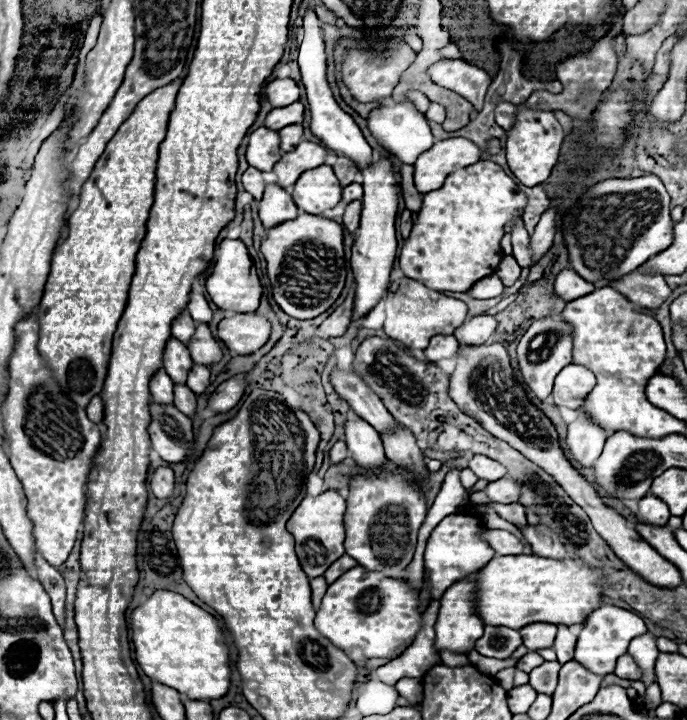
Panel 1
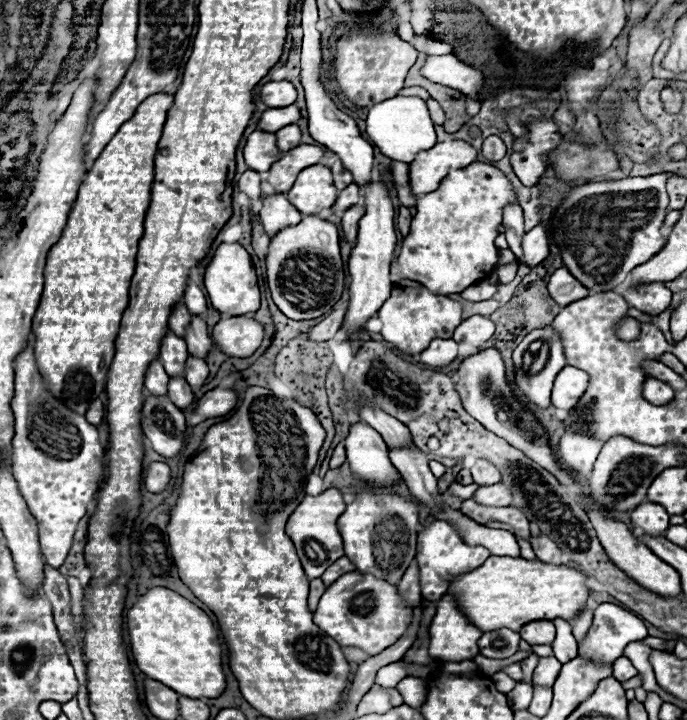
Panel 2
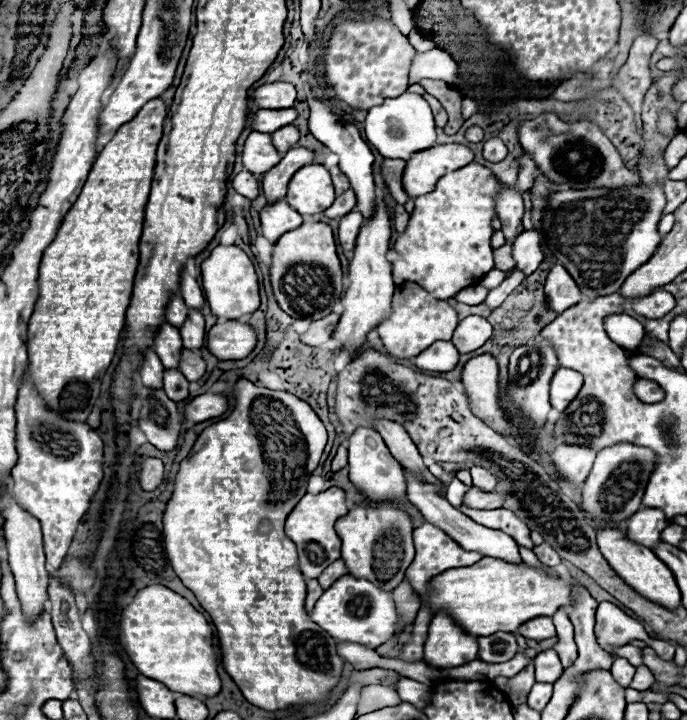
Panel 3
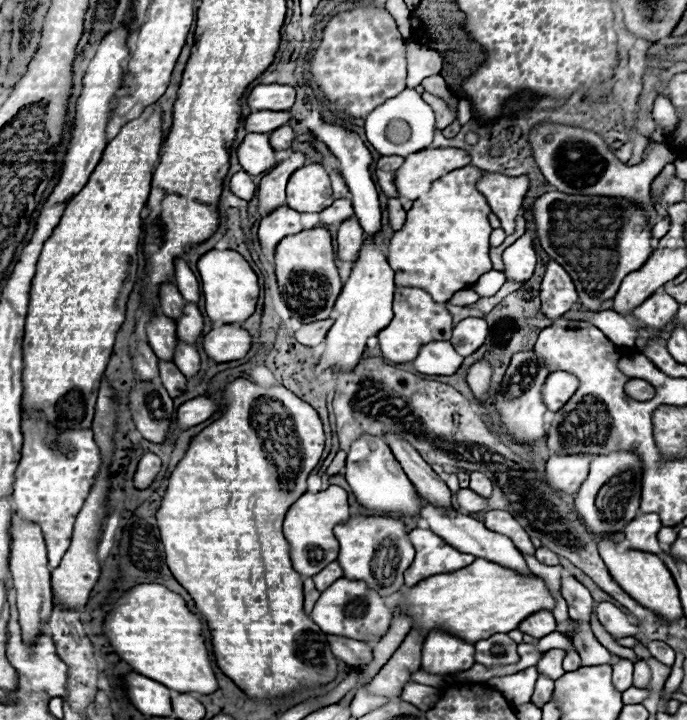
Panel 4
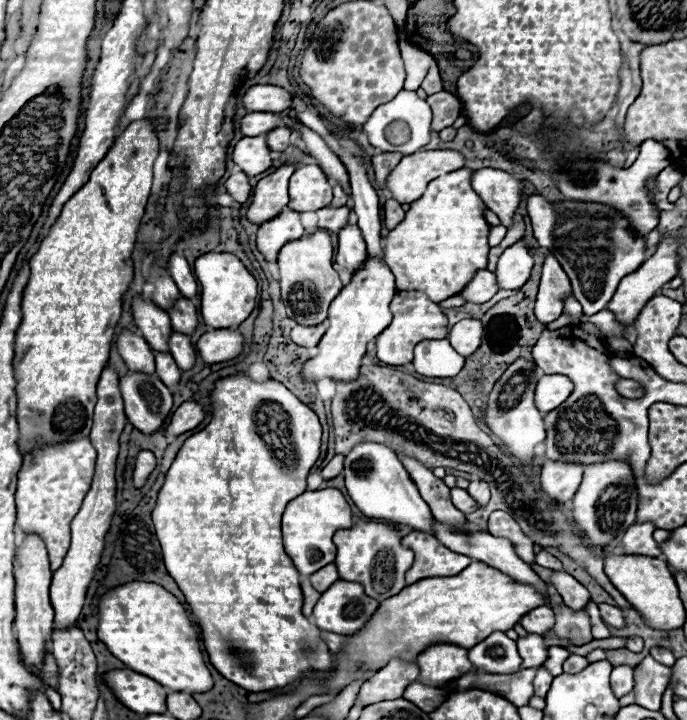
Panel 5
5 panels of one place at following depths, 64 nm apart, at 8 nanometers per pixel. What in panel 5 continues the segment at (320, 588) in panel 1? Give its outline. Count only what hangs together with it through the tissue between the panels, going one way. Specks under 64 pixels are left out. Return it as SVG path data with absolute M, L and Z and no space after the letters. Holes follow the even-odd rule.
M308 578L302 580L302 592L304 592L304 606L302 606L302 612L304 612L304 616L310 616L314 604L316 604L316 600L320 598L320 594L312 588L312 584L310 584Z

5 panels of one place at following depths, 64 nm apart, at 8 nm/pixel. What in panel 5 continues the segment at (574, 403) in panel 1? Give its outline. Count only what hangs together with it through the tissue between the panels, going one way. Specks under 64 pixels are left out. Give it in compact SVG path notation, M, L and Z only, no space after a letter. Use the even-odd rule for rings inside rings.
M546 374L538 380L536 386L536 406L540 406L540 412L548 414L556 410L570 394L572 394L572 380L562 374Z

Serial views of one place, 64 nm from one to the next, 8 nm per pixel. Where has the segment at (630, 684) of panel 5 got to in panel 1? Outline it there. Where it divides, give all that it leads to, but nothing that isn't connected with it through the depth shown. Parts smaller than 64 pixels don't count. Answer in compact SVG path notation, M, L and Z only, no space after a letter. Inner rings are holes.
M624 654L618 660L614 674L624 678L624 680L642 680L642 670L640 670L640 666L634 662L634 658L630 654Z

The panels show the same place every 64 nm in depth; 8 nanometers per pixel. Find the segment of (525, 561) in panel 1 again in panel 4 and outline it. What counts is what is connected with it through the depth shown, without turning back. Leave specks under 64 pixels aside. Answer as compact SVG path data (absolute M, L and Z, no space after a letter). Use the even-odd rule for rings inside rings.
M476 558L470 566L458 572L436 574L422 580L404 592L396 600L396 606L410 612L414 618L412 626L420 626L422 634L428 634L432 628L440 626L446 632L474 644L476 640L484 640L496 632L506 634L516 630L520 622L536 612L550 612L556 606L556 600L540 576L524 576L496 562Z

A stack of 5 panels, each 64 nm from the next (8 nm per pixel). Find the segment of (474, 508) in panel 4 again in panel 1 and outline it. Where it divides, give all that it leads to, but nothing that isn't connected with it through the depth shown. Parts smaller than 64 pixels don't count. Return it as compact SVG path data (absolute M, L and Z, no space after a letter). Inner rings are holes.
M500 478L488 484L488 488L484 490L494 502L502 502L502 504L510 504L510 502L518 502L520 498L520 484L514 478Z

